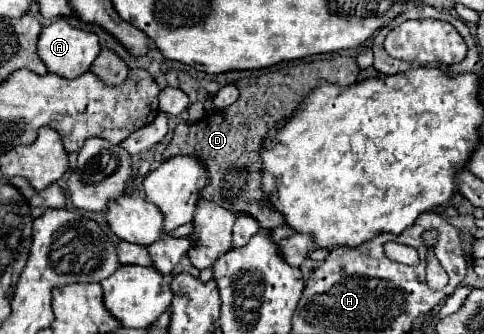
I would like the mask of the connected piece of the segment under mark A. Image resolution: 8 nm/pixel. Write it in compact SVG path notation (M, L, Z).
M59 18L53 24L49 24L47 28L43 28L35 50L37 50L39 60L47 66L47 70L51 74L57 74L57 76L67 78L67 80L73 80L77 76L89 72L93 60L99 54L99 38L93 32L85 32L85 30L73 28L65 18Z

